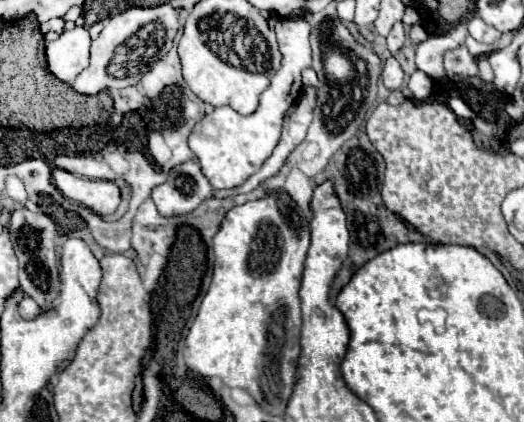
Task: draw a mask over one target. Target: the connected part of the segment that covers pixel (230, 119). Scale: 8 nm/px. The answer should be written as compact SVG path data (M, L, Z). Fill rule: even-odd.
M279 19L275 25L279 49L283 53L281 69L271 79L271 85L261 93L259 107L253 115L239 115L231 107L217 107L207 113L191 131L189 147L199 159L203 175L215 189L233 189L239 187L257 173L263 161L271 155L273 147L281 135L283 113L299 99L301 95L301 71L311 65L311 47L309 47L309 23L305 19Z

